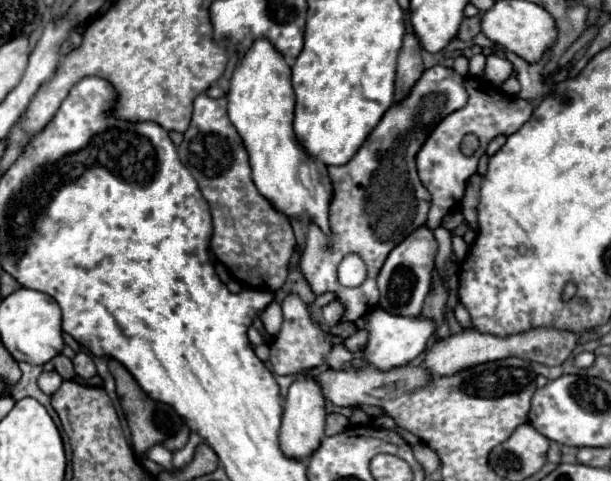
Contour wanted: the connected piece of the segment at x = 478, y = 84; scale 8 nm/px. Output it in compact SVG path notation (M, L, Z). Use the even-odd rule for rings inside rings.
M468 76L464 80L466 92L468 92L468 104L460 110L452 112L444 124L438 124L432 134L426 138L426 142L422 144L422 148L416 154L416 168L418 168L418 176L422 180L422 184L426 186L426 190L430 192L432 200L430 200L430 212L428 212L428 222L426 226L430 230L436 230L442 224L442 218L446 214L450 214L450 210L458 208L466 190L466 182L470 176L476 174L478 170L478 160L480 156L486 154L486 146L490 140L494 140L496 136L504 134L510 136L514 132L518 132L524 122L532 116L532 104L518 98L518 96L508 96L502 94L492 82L488 82L486 78L472 78ZM494 116L508 116L508 118L494 118ZM464 134L476 134L480 138L480 148L476 150L474 156L464 156L460 152L460 142Z

